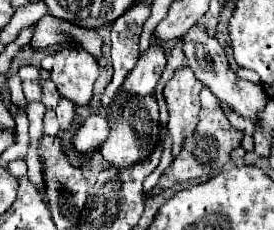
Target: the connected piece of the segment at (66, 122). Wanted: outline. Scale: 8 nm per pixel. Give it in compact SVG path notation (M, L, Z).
M61 99L59 105L55 107L55 113L57 113L57 119L61 123L61 129L67 131L71 127L73 117L75 117L75 105L71 101L67 101L67 99Z

